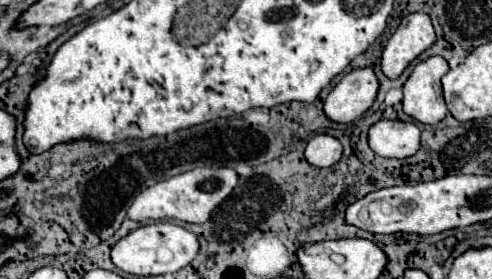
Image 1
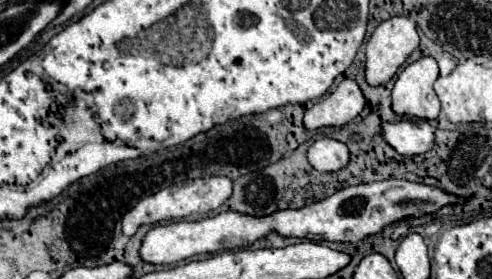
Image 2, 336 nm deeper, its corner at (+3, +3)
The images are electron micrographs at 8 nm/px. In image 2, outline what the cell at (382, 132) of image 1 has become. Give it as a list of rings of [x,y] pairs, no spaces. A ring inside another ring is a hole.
[[[428,121],[382,123],[384,141],[400,155],[420,155],[434,145],[434,129]]]

